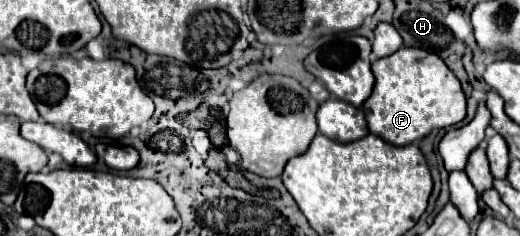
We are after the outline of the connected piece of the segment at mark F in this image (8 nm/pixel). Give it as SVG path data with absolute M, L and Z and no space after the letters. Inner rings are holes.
M401 47L389 57L371 63L375 87L363 103L369 131L391 145L419 143L433 129L451 127L465 119L467 97L459 79L445 65L445 61L419 47Z

